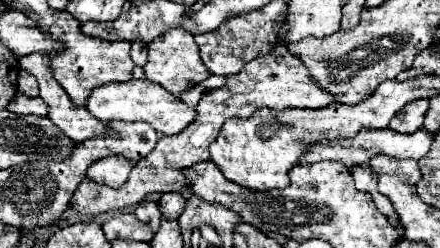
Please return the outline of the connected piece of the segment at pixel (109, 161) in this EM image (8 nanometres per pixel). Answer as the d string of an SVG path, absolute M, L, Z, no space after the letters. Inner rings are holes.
M109 155L109 157L93 163L91 169L87 171L87 177L99 185L121 187L127 181L131 169L133 169L133 163L129 163L125 157Z

